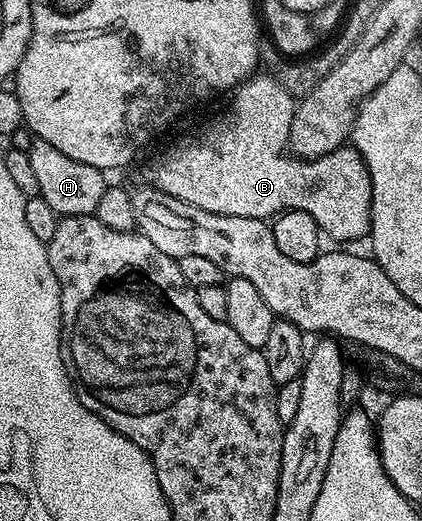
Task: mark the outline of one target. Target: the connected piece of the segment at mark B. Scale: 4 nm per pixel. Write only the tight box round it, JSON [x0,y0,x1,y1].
[146,73,370,244]

